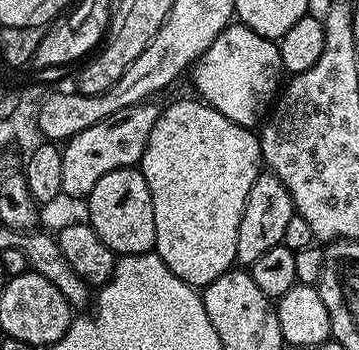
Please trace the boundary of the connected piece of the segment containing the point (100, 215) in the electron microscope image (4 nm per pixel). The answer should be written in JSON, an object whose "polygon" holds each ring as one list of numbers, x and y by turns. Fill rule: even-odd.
{"polygon":[[142,168,109,171,109,175,103,176,85,198,85,205,86,220,116,255,150,253,154,250,153,199,149,195,149,183,145,183]]}

